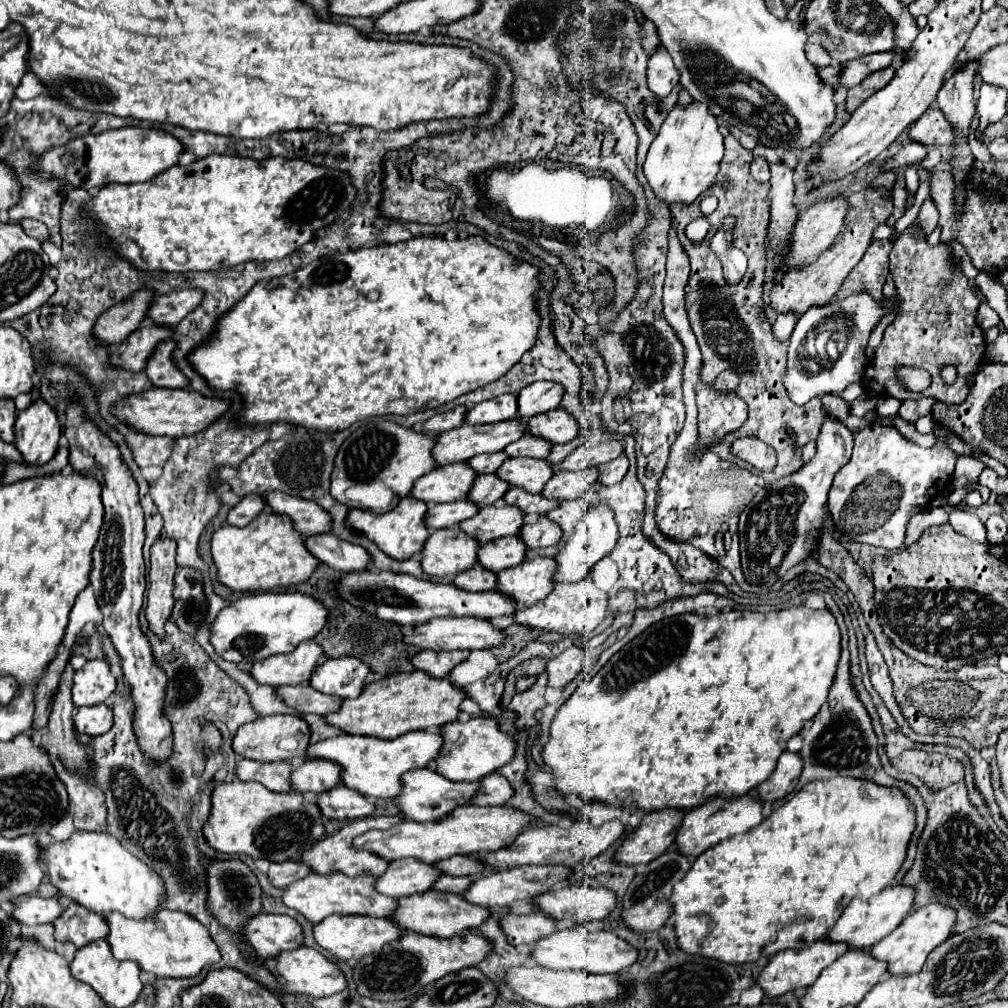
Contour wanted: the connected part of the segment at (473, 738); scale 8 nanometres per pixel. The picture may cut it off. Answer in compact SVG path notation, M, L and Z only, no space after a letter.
M478 717L466 723L452 721L442 727L442 747L436 757L436 771L448 781L480 781L482 777L494 773L498 767L506 765L516 749L510 735L502 733L492 717Z

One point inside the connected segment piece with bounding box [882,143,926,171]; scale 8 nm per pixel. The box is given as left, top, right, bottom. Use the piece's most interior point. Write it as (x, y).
(911, 154)

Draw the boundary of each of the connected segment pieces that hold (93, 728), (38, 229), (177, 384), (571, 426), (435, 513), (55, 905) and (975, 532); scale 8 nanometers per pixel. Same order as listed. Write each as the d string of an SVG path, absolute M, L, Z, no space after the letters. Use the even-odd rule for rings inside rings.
M104 703L98 707L80 707L74 715L74 727L80 735L102 735L112 727L112 709Z
M24 219L24 221L20 221L20 225L22 225L24 233L30 235L30 237L34 237L34 239L38 239L38 241L48 239L48 229L46 229L44 223L32 221L32 219Z
M164 339L156 345L152 355L148 357L144 373L152 381L154 387L166 387L166 389L184 389L188 385L188 379L176 369L174 361L170 359L176 343L172 339Z
M554 409L530 419L522 419L524 429L528 435L542 437L550 443L566 443L578 435L578 425L574 417L568 417L564 409Z
M454 501L444 505L428 505L424 523L428 529L448 529L452 525L458 525L460 521L472 517L478 511L478 507L470 501Z
M24 897L16 903L12 917L20 925L38 925L38 923L52 923L62 913L62 907L56 897L42 899L42 897Z
M954 509L948 517L948 523L956 533L962 533L972 541L986 541L986 527L974 513L966 509Z

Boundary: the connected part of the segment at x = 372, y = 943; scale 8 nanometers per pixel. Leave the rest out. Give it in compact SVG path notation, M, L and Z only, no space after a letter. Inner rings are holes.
M330 915L318 925L314 925L314 941L340 961L360 959L368 953L376 953L388 941L394 941L396 937L402 937L404 933L406 931L398 929L390 919L376 919L376 917L366 917L366 915Z

